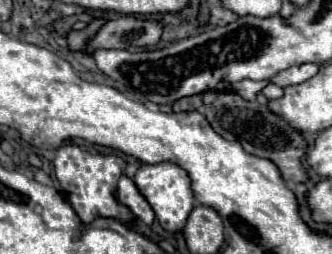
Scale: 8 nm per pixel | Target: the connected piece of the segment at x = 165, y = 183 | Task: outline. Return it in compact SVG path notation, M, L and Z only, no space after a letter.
M170 162L160 164L142 164L134 176L134 184L138 192L146 198L146 202L152 206L160 226L168 232L180 232L186 224L186 216L194 208L194 194L190 190L190 178L188 174Z

